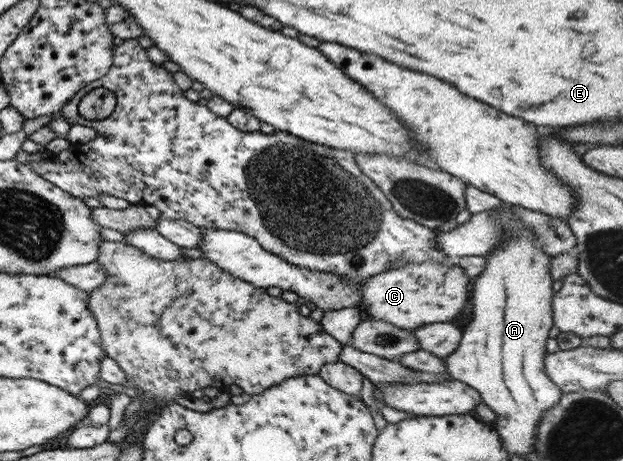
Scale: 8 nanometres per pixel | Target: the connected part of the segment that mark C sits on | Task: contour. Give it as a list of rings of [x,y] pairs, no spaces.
[[[423,261],[399,265],[369,277],[358,294],[360,306],[373,319],[413,331],[430,324],[451,322],[461,315],[470,300],[470,285],[471,279],[456,263]]]

